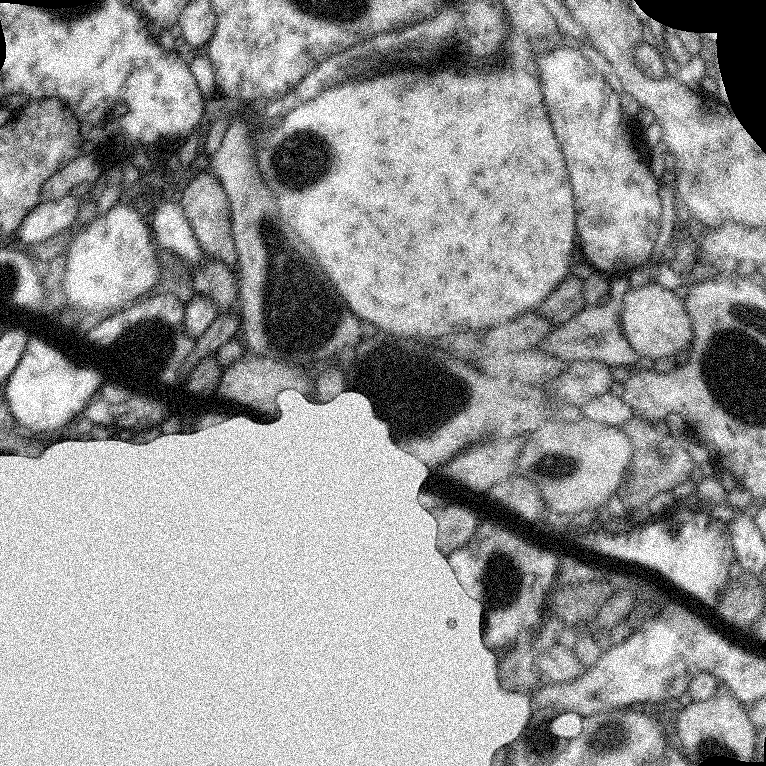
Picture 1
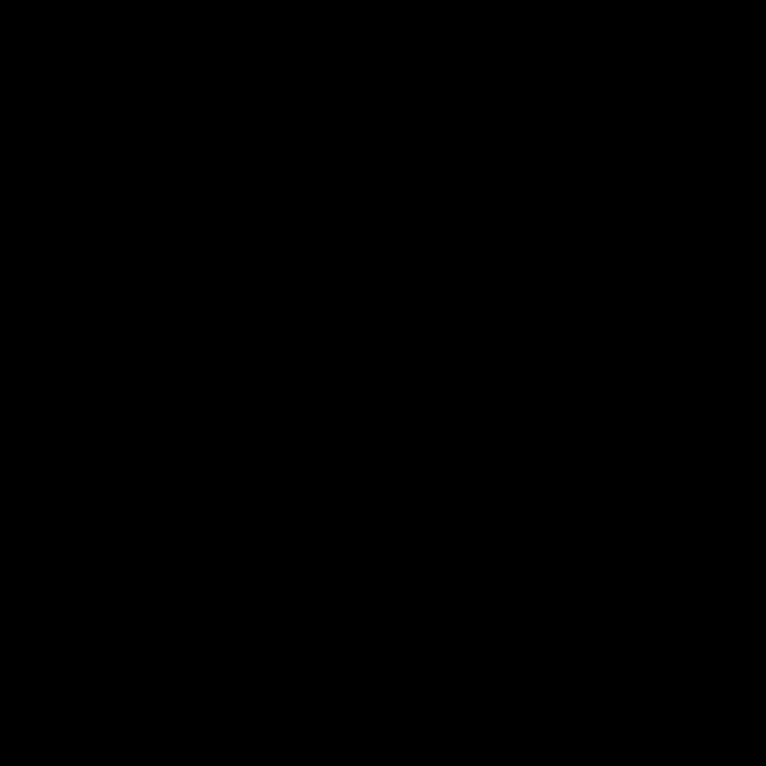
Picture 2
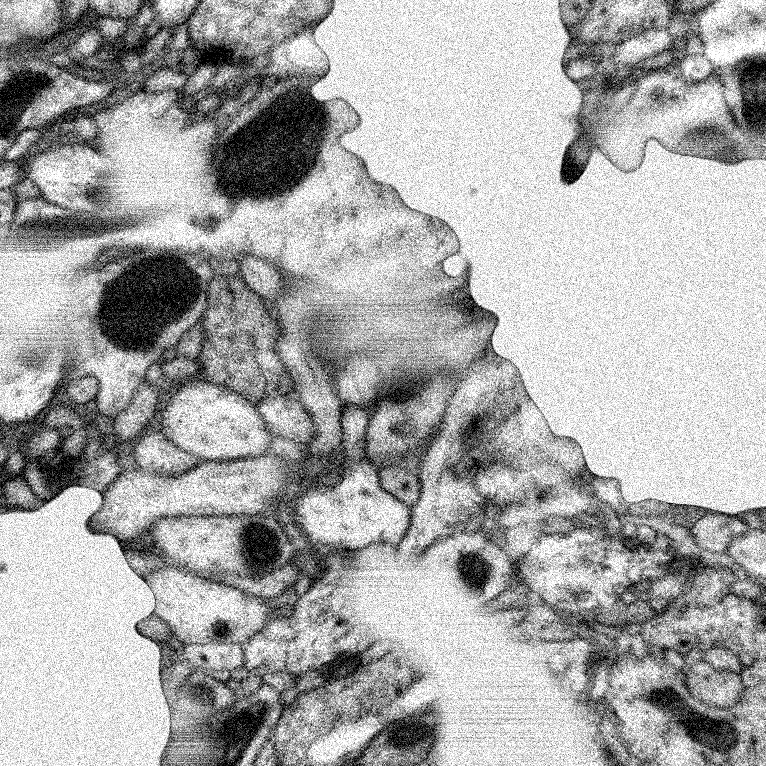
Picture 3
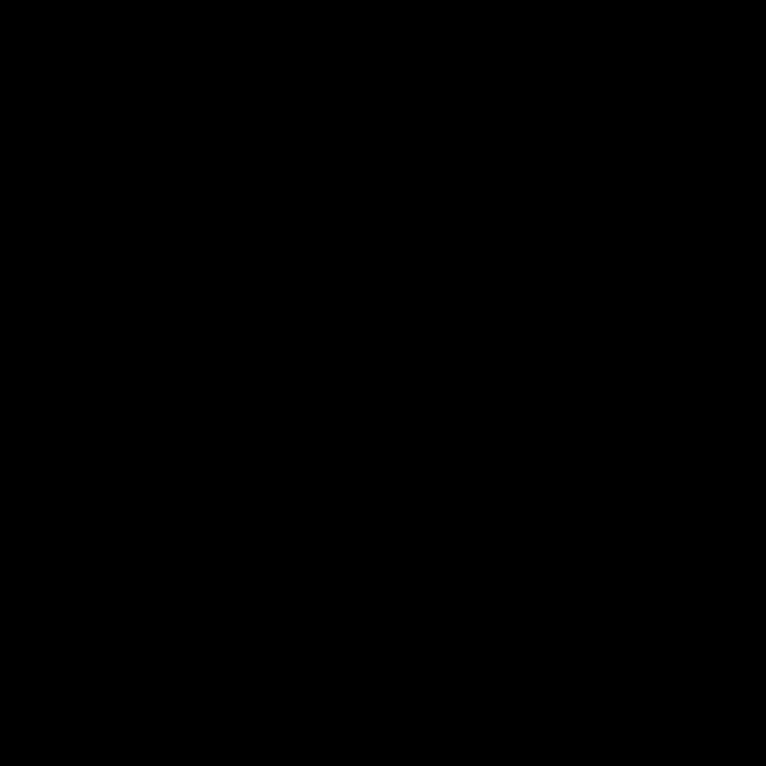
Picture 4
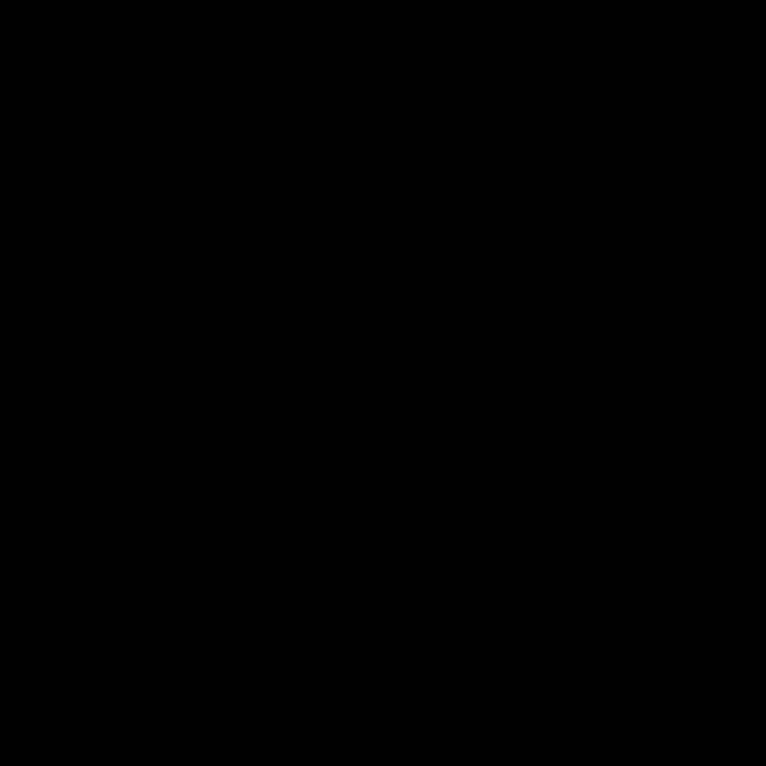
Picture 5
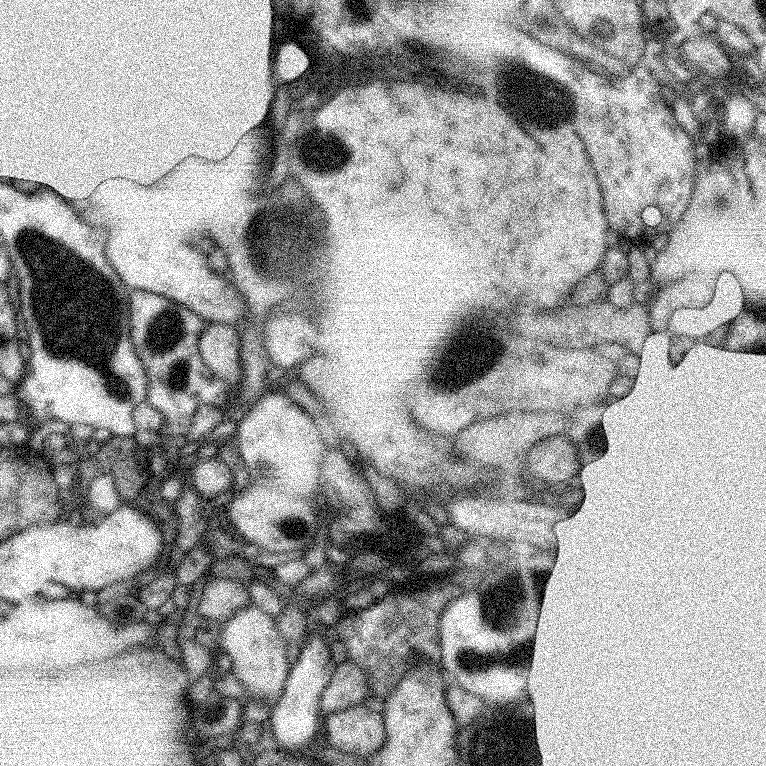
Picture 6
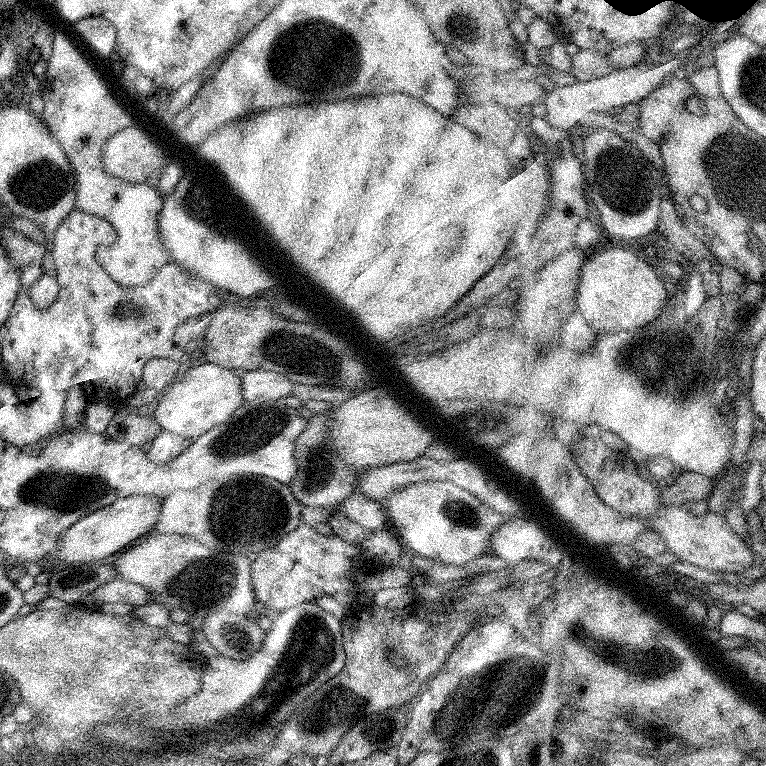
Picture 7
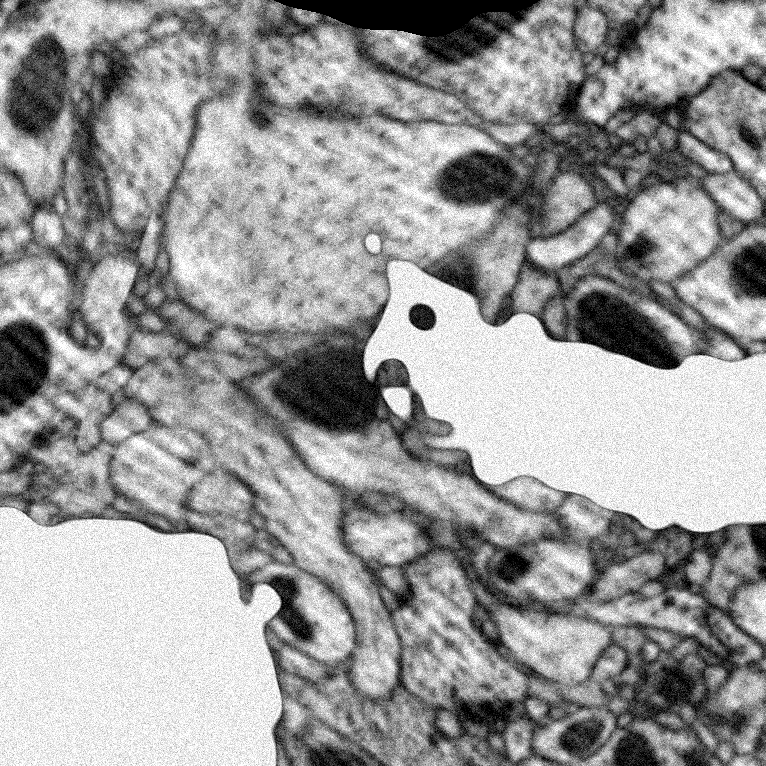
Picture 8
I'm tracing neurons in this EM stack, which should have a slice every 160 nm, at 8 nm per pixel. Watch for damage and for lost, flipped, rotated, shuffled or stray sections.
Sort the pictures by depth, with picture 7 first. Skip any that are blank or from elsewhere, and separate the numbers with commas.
7, 3, 8, 1, 6

